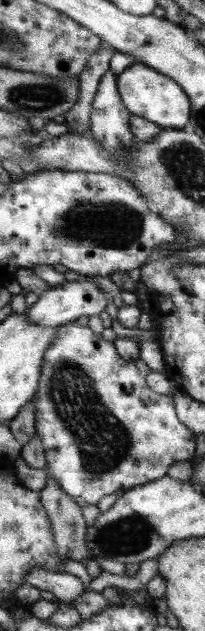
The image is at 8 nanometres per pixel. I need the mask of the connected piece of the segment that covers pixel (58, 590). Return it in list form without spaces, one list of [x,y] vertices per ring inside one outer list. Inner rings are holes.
[[[39,568],[24,574],[24,582],[35,588],[51,592],[60,604],[72,605],[72,602],[85,589],[81,580],[70,573],[56,573]]]

